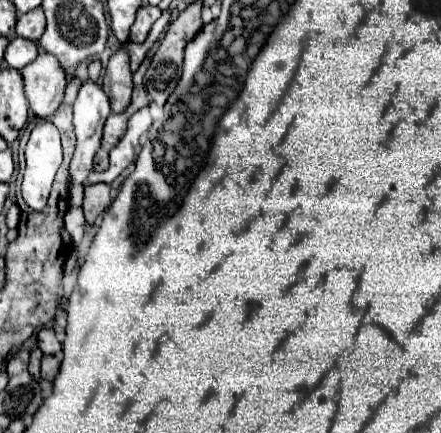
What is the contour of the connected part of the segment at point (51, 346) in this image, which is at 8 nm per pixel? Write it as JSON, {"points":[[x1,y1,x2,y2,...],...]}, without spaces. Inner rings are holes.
{"points":[[43,328,37,334,37,346,39,346,39,350,43,354,57,354,57,352,61,352,61,344,57,342,53,328]]}

